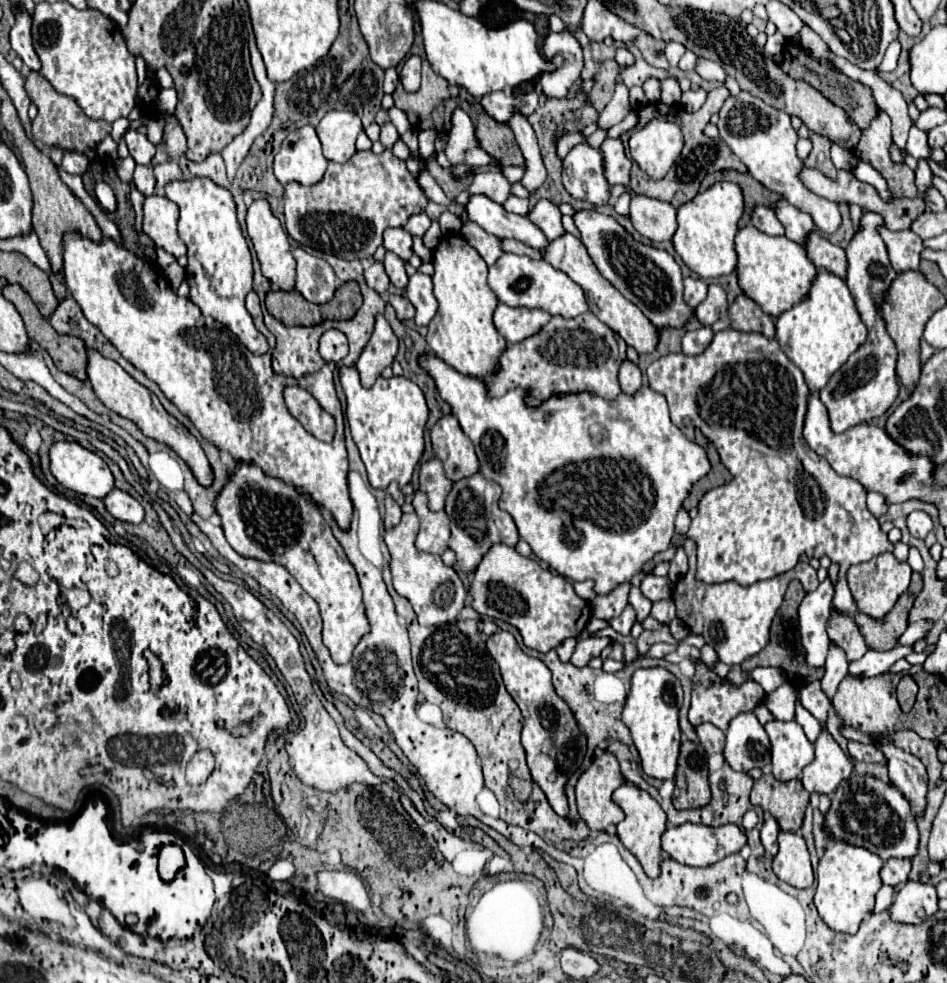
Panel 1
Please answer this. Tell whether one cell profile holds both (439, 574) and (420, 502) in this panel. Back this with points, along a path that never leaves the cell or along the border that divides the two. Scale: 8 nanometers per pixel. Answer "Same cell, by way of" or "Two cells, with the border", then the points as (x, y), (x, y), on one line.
Two cells, with the border (414, 512), (416, 512), (420, 522), (419, 533), (415, 542), (416, 547), (420, 551), (441, 556)

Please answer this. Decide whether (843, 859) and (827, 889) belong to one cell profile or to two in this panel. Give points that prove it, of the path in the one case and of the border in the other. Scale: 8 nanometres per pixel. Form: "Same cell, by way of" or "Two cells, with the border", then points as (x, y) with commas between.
Same cell, by way of (826, 886)

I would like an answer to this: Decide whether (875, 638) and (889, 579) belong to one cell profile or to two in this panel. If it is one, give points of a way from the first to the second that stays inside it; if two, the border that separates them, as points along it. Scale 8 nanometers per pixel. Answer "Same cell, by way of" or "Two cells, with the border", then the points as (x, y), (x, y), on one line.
Two cells, with the border (855, 611), (865, 613), (874, 619), (883, 619), (899, 601), (900, 595), (903, 595), (908, 590), (913, 572)

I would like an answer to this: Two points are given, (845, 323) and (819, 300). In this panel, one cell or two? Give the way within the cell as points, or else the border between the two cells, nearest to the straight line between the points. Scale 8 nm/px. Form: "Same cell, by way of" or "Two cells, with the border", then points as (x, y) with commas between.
Same cell, by way of (826, 307)

